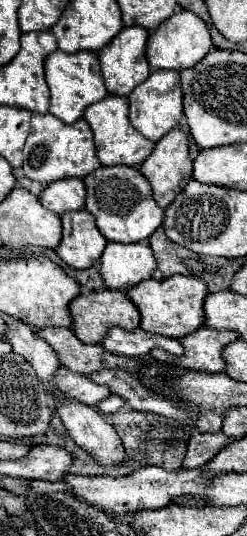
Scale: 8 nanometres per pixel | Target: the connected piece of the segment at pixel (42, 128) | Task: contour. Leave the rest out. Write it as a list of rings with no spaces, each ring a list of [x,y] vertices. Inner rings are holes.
[[[33,114],[31,134],[25,142],[23,156],[25,156],[23,162],[25,176],[35,182],[41,182],[43,186],[63,178],[85,178],[85,174],[101,166],[89,124],[85,120],[65,124],[59,118],[53,118],[53,114]]]

